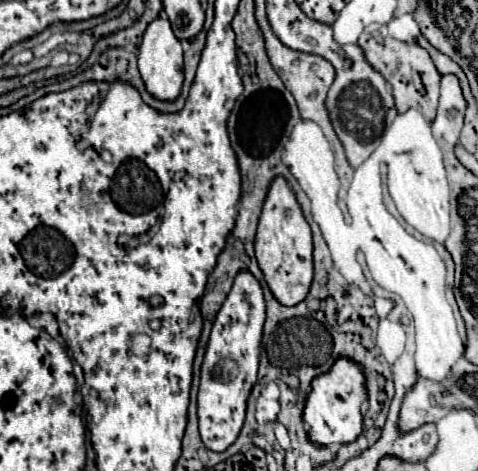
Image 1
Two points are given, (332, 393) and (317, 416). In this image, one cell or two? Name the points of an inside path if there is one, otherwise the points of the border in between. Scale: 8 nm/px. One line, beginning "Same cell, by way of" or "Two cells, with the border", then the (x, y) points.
Same cell, by way of (320, 403)

